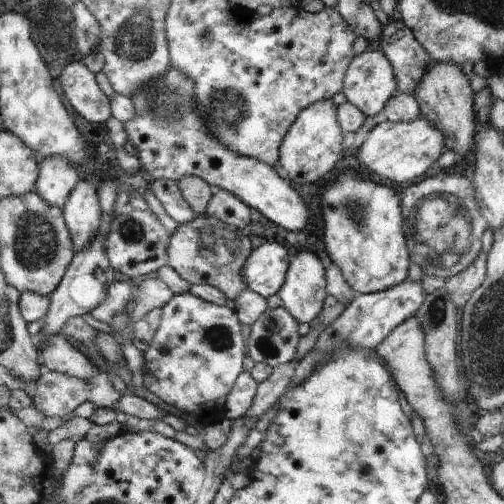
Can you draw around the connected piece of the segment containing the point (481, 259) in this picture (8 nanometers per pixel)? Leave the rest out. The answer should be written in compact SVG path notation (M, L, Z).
M479 250L479 254L475 256L475 260L461 272L453 274L448 280L447 287L453 306L460 310L466 300L471 296L471 292L475 290L485 276L485 260L486 254Z

